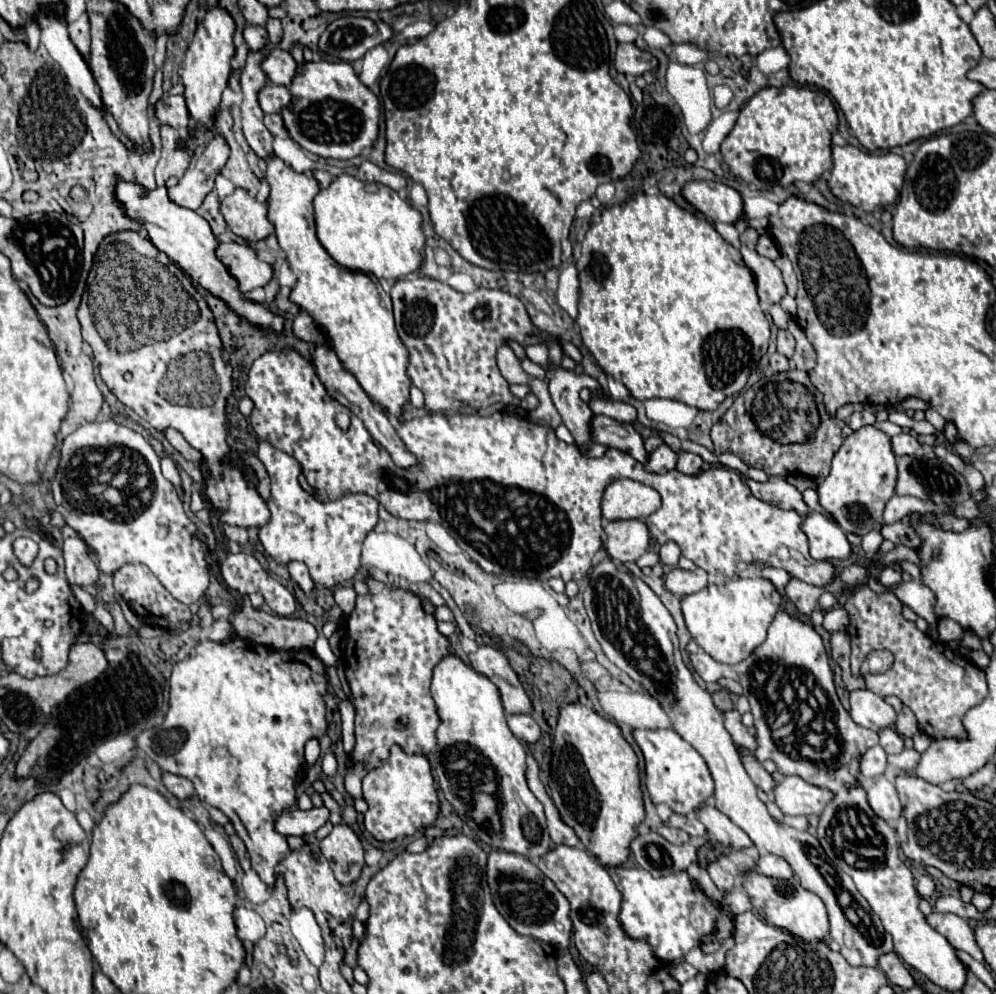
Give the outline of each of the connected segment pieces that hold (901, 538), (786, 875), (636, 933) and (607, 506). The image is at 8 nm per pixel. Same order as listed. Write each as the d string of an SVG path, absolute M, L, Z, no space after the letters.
M908 519L898 521L898 523L894 523L894 525L882 527L882 537L888 539L888 541L892 541L894 545L906 545L906 547L910 547L910 549L914 549L914 551L918 551L920 545L922 545L922 537L920 537L920 535L916 533L916 529L908 523Z
M772 853L760 855L760 859L758 859L758 871L764 873L764 875L768 875L768 877L776 877L776 879L790 879L794 875L794 871L786 863L786 859L782 859L778 855L772 855Z
M614 867L610 875L616 887L622 891L622 909L620 909L620 923L630 937L642 937L652 943L656 957L670 963L678 957L690 953L690 949L700 947L702 939L714 933L716 919L722 913L722 907L710 899L702 885L692 879L686 871L666 875L666 877L652 877L642 867Z
M618 479L610 483L602 495L602 517L606 521L646 519L658 507L658 491L632 479Z

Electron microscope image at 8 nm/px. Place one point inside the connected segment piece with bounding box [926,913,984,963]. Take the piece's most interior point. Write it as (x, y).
(957, 930)

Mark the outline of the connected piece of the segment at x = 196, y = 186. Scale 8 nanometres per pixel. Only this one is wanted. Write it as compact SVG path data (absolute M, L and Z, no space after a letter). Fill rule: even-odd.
M216 135L206 151L196 157L194 167L190 167L180 183L176 187L168 189L168 197L174 203L180 203L180 207L198 209L204 201L204 197L214 189L214 179L220 173L220 169L226 165L230 155L230 147L222 135Z

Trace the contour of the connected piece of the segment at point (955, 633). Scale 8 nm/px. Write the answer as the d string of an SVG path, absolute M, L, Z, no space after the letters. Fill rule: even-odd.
M946 617L938 619L938 639L940 641L944 641L944 643L958 641L962 637L962 633L964 633L964 629L956 621L946 619Z

